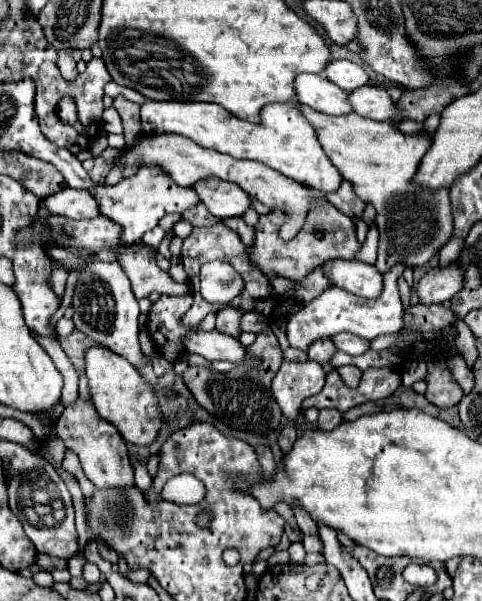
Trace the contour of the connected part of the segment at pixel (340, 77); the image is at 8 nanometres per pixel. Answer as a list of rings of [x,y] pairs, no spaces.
[[[346,59],[330,61],[328,67],[322,71],[322,75],[326,79],[330,79],[332,83],[336,83],[344,91],[352,91],[352,89],[362,87],[370,81],[366,71],[360,65],[356,65],[352,61],[346,61]]]

